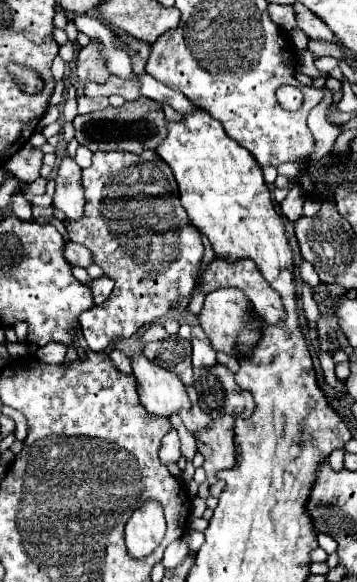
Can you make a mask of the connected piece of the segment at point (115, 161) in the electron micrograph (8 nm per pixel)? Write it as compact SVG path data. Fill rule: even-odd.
M154 150L140 156L94 152L92 166L82 172L82 186L86 196L84 216L64 222L68 238L84 244L92 252L94 264L116 282L106 302L80 314L88 346L100 352L112 340L130 338L142 326L164 318L178 298L192 294L204 246L198 228L190 224L180 204L170 166ZM170 184L172 192L168 196L146 196L150 186L164 194Z

